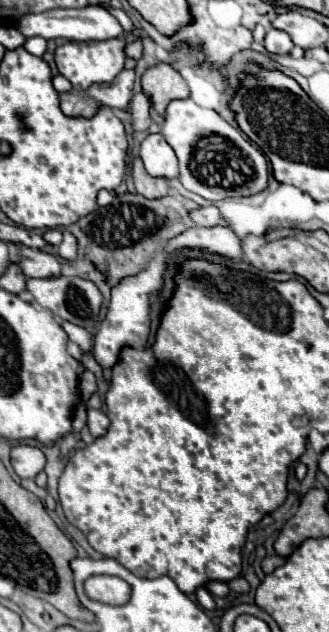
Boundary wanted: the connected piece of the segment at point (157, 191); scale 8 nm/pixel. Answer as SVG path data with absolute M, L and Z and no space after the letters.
M140 158L134 160L132 176L134 176L136 192L142 194L144 198L164 198L164 196L170 192L168 180L164 180L164 178L152 178L152 176L144 170L144 164L140 162Z

